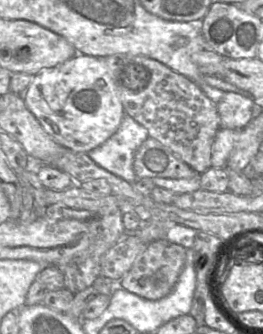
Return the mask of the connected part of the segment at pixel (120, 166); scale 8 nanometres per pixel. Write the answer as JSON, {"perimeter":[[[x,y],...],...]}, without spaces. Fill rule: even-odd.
{"perimeter":[[[124,114],[117,131],[87,155],[98,166],[128,183],[133,183],[139,180],[133,169],[134,156],[148,137],[148,131],[144,126],[128,114]]]}

